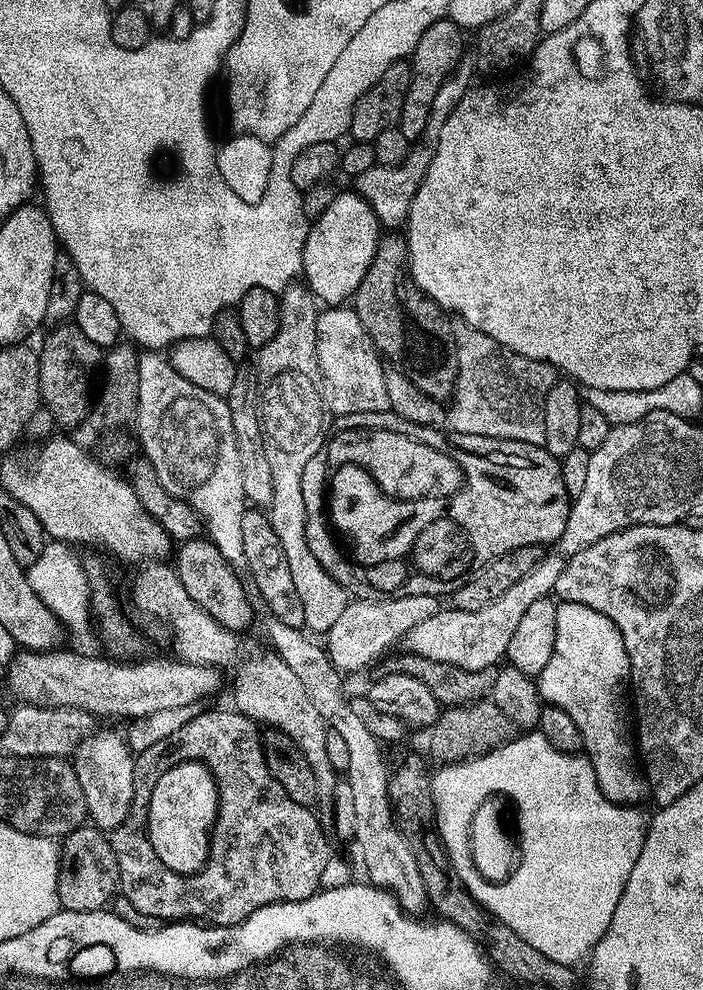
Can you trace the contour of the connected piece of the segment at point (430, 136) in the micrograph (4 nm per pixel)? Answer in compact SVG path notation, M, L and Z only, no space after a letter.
M468 58L461 59L456 66L456 71L442 84L438 94L434 94L434 102L430 110L430 118L426 122L426 130L420 135L419 141L411 145L404 163L391 166L377 164L375 168L366 170L366 174L355 177L355 191L359 192L360 197L371 206L385 229L399 229L396 227L399 224L401 227L408 219L410 206L414 202L414 194L418 194L418 186L422 186L422 178L426 178L426 170L430 170L430 162L438 150L438 138L442 134L442 126L446 126L446 118L450 118L454 106L458 106L460 99L470 90L471 84L468 83L472 80L473 61L469 60Z

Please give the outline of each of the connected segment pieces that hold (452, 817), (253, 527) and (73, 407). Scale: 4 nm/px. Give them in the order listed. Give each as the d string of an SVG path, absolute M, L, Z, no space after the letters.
M528 730L523 734L517 735L515 740L509 744L503 744L500 748L492 748L489 752L483 752L480 756L473 756L467 760L461 760L454 764L441 763L437 772L433 771L430 776L432 786L432 805L436 811L436 831L440 833L440 841L444 844L444 849L448 851L448 860L452 864L452 869L456 871L456 876L466 886L466 890L484 907L485 912L494 914L502 922L506 922L506 926L510 926L510 930L514 930L514 934L518 934L530 946L534 946L534 950L538 950L541 954L546 954L546 958L550 958L550 962L558 962L569 966L576 966L576 963L583 961L592 955L592 947L596 945L602 938L602 934L606 934L606 930L610 926L610 918L614 918L614 910L618 907L618 898L622 898L622 890L626 890L626 878L630 878L630 870L634 870L634 862L638 862L638 854L642 854L642 842L648 833L647 815L640 813L641 809L636 806L626 804L615 804L610 802L602 794L602 790L598 786L598 778L594 774L594 766L589 762L587 755L584 754L562 754L562 750L554 750L554 746L550 746L550 742L546 742L546 738L539 730Z
M245 510L242 514L242 550L248 563L247 575L252 575L265 606L272 611L269 613L275 619L286 622L286 626L303 629L302 602L298 602L298 590L294 590L294 577L286 563L286 554L282 554L282 542L278 542L278 534L274 534L272 521L263 511Z
M65 322L59 326L53 327L51 329L53 332L49 334L44 340L44 345L39 345L38 351L40 354L40 398L43 407L46 409L49 417L53 421L57 420L64 428L76 428L80 423L87 421L90 416L90 396L88 400L88 387L92 384L92 371L99 369L102 364L102 349L98 346L94 346L94 342L90 342L90 338L86 338L86 334L82 334L82 330L78 330L78 326L75 322Z

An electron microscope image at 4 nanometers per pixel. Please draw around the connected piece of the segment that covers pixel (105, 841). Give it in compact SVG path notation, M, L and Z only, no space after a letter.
M83 824L61 841L59 907L67 912L97 912L105 909L119 889L118 860L107 833L93 824Z

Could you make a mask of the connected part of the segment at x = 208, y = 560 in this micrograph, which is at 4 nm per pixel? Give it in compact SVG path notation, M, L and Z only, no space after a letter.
M207 538L183 541L174 552L174 569L182 586L214 622L233 630L241 630L252 620L252 608L248 605L248 596L240 585L237 569L231 568L218 554L218 546L214 546Z

